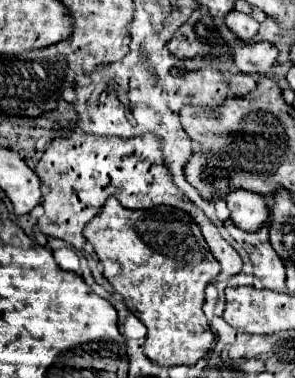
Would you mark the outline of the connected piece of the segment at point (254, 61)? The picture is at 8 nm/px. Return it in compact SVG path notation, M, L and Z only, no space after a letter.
M217 26L217 32L223 36L227 50L233 56L233 62L241 72L245 72L245 74L265 74L277 62L279 50L271 42L235 40L235 34L227 32L227 26Z

